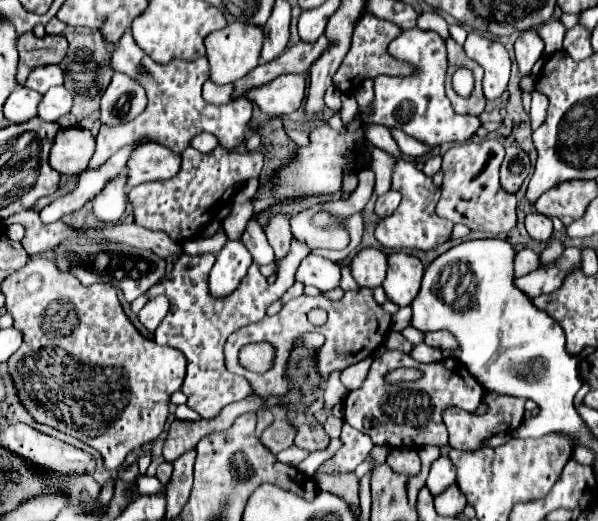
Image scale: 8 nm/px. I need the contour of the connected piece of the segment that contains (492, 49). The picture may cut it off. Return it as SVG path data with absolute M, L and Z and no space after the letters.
M468 33L464 51L470 59L484 69L484 95L486 99L498 99L510 79L510 57L500 41L490 41L478 33Z

